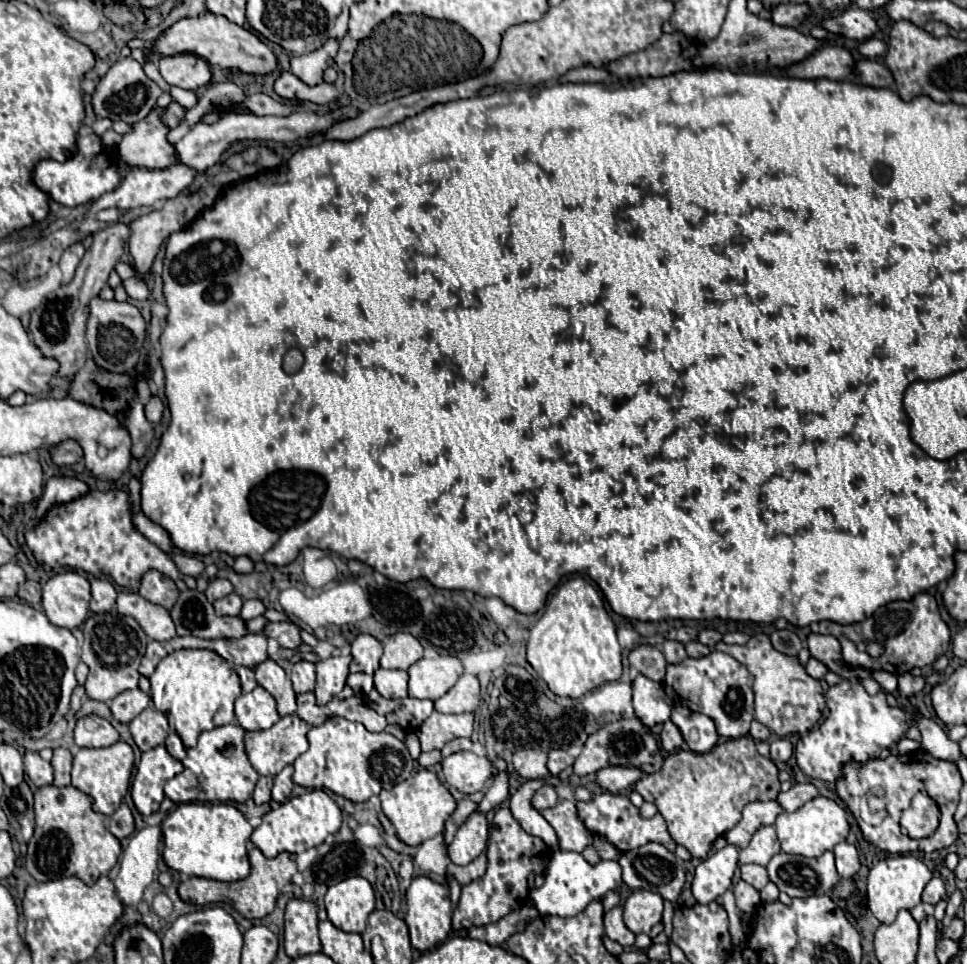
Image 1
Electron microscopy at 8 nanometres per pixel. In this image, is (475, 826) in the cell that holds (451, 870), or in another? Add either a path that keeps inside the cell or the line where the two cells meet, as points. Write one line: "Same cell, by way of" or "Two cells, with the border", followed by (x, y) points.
Two cells, with the border (451, 862), (461, 866), (468, 865), (468, 863), (473, 863), (483, 852), (485, 852)

